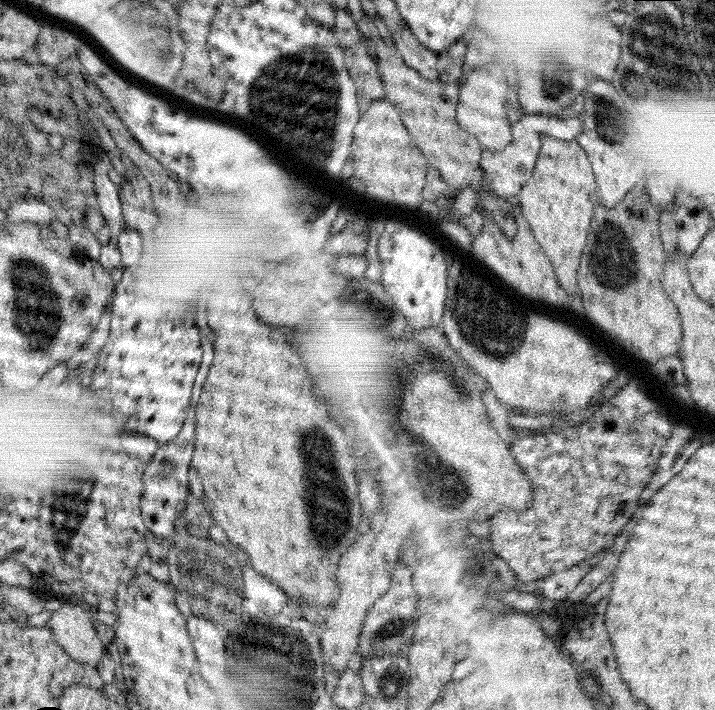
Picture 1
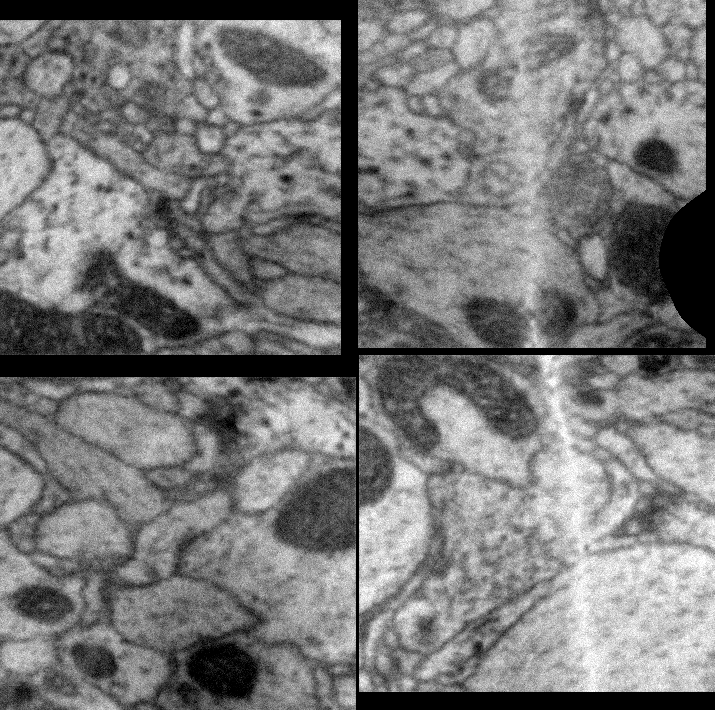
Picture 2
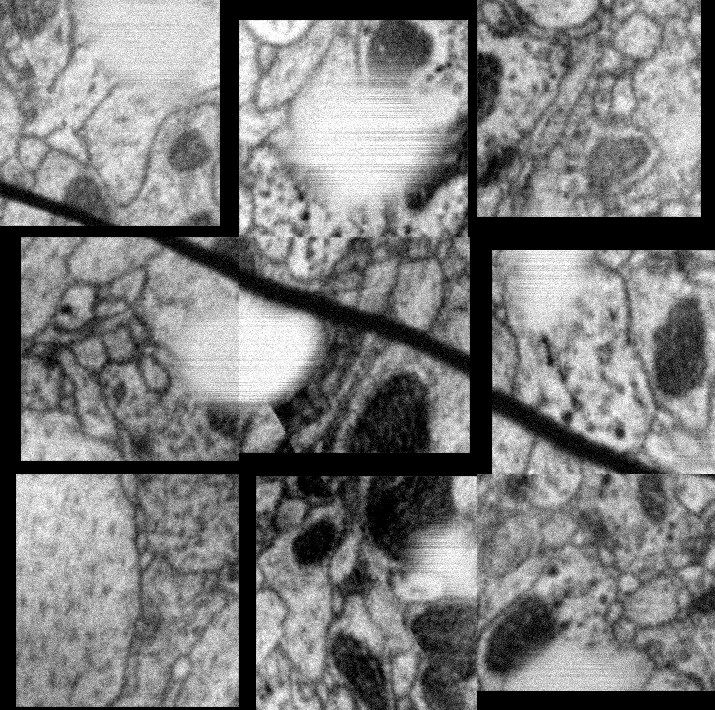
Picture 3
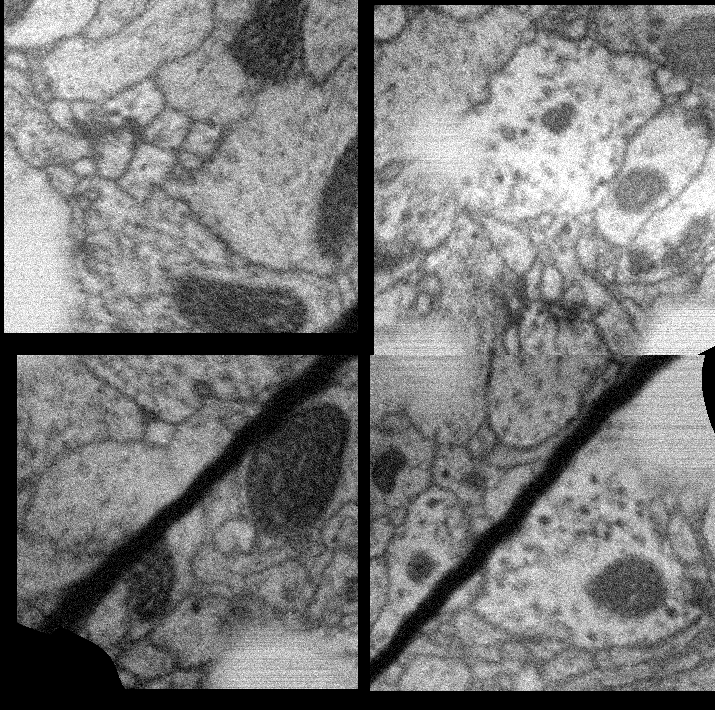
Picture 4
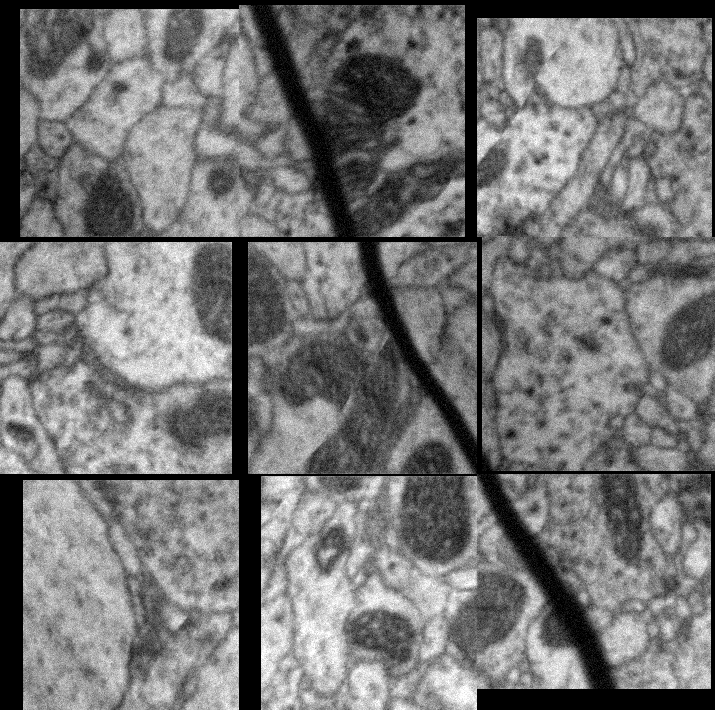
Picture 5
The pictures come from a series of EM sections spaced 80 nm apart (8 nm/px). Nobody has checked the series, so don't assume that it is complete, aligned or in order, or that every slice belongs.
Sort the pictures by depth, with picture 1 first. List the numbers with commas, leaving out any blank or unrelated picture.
1, 2, 5, 3, 4

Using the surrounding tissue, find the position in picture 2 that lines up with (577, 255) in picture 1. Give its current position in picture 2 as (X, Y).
(234, 637)

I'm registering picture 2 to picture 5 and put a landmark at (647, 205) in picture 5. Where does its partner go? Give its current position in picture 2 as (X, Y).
(131, 95)

